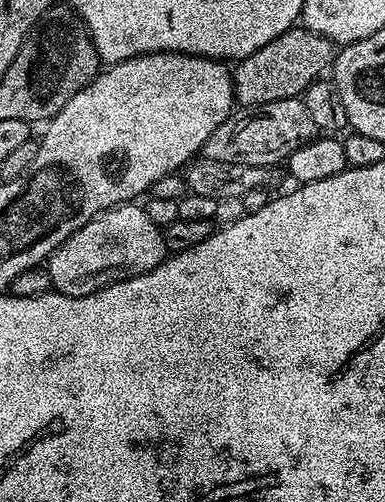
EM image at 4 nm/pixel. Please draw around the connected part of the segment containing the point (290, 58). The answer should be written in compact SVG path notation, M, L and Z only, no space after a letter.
M296 27L277 35L261 51L242 57L234 62L233 80L235 100L243 107L257 107L261 103L277 103L277 99L302 97L313 82L320 80L323 73L332 68L337 52L337 45L313 30Z

